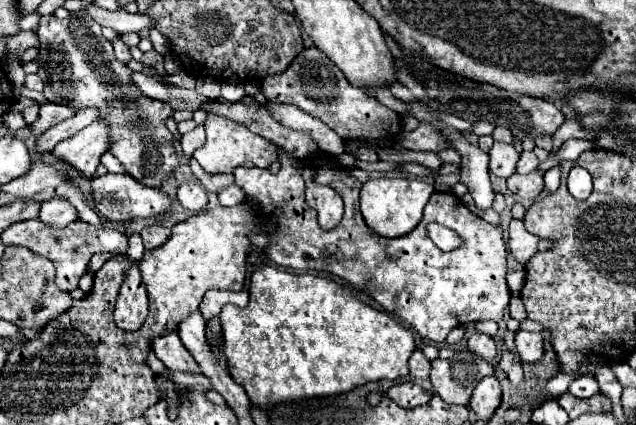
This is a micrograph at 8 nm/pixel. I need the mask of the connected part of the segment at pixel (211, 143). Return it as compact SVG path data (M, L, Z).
M208 114L204 128L206 128L206 144L194 152L194 158L198 160L198 164L202 166L204 172L210 172L210 174L234 172L244 162L252 162L258 168L268 168L272 162L278 160L280 150L272 142L256 136L248 128L244 128L244 126L240 126L228 118Z

